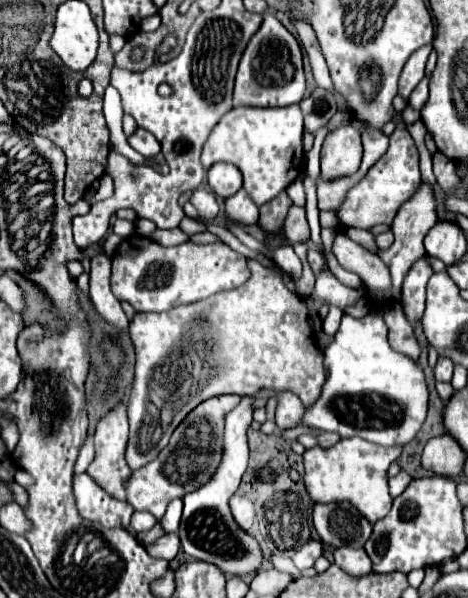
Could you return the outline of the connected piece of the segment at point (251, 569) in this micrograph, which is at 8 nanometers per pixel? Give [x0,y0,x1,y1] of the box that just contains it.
[179,397,263,577]

